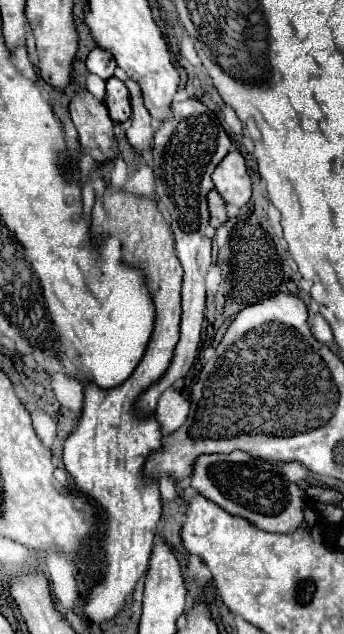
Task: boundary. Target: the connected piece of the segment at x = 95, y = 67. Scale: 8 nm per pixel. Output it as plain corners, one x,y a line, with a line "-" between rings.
94,48
94,50
88,54
86,68
88,68
88,72
100,76
102,80
108,80
108,78
112,78
116,64
114,64
114,58
112,58
108,52
104,52
102,48

